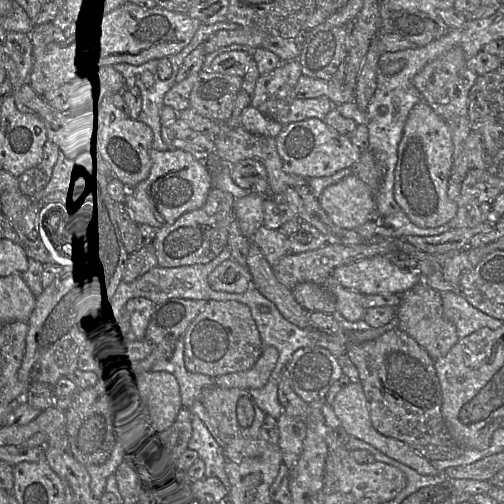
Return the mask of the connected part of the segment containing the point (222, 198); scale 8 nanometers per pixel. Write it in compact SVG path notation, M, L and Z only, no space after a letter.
M213 187L202 207L184 213L172 225L159 229L152 242L157 266L175 268L207 264L215 259L227 247L229 226L236 219L235 201L232 194Z

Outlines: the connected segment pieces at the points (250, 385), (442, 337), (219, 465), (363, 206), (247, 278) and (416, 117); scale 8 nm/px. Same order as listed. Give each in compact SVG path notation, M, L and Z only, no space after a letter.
M274 347L265 348L255 365L243 372L231 373L213 379L214 386L231 389L261 389L266 385L276 365L278 351Z
M420 282L399 296L400 302L395 309L397 329L412 337L433 360L445 356L459 337L454 323L444 315L441 294Z
M191 415L191 427L191 438L186 450L194 451L197 458L203 462L205 468L203 479L216 478L228 492L229 482L224 471L227 460L220 444L196 415Z
M349 175L324 189L319 203L338 227L356 230L376 207L375 196L356 175Z
M229 259L215 268L208 276L212 290L228 293L243 293L252 288L252 276L246 266Z
M425 101L411 109L398 146L394 171L394 196L409 220L419 228L445 225L457 213L457 203L448 195L448 182L453 163L454 145L450 128Z

